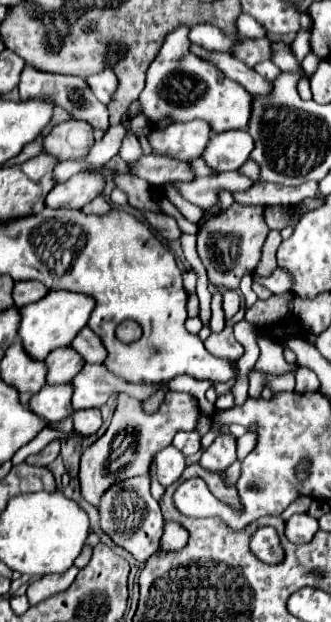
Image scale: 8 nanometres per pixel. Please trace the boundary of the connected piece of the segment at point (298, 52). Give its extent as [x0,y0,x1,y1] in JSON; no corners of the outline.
[290,33,310,61]

